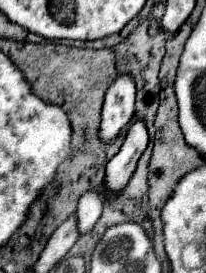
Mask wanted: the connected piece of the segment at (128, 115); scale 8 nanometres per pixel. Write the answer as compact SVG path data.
M119 74L105 92L101 114L101 138L111 142L131 122L135 114L135 78Z

